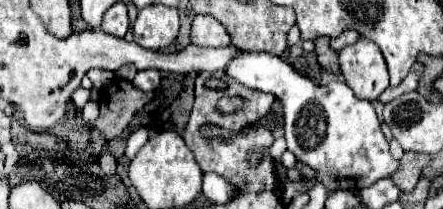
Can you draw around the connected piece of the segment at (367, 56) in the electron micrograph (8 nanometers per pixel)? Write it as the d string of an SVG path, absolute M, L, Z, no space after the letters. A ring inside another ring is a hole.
M360 38L356 44L342 48L340 50L340 68L342 68L342 74L346 78L346 84L354 90L354 94L358 98L376 100L388 88L388 68L386 68L386 60L384 60L380 48L376 44L372 44L370 40Z

